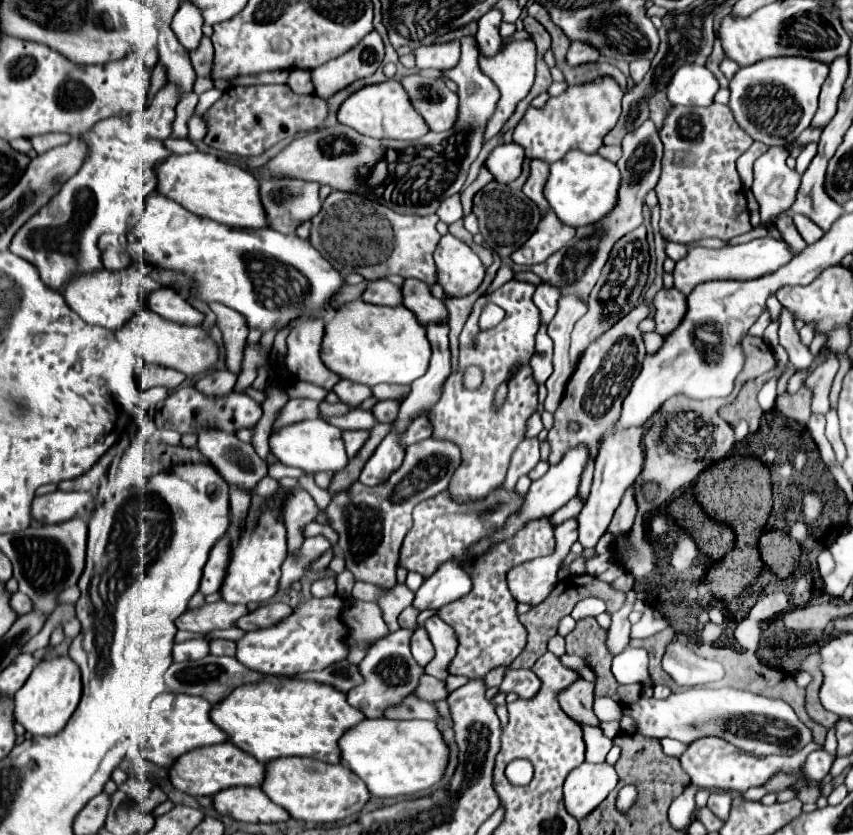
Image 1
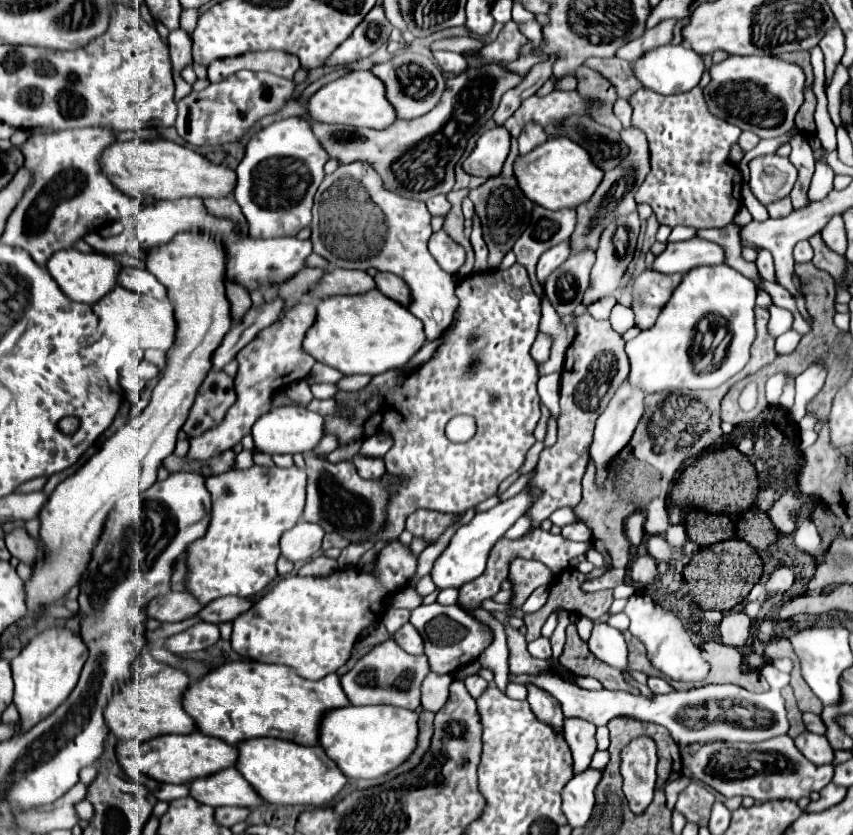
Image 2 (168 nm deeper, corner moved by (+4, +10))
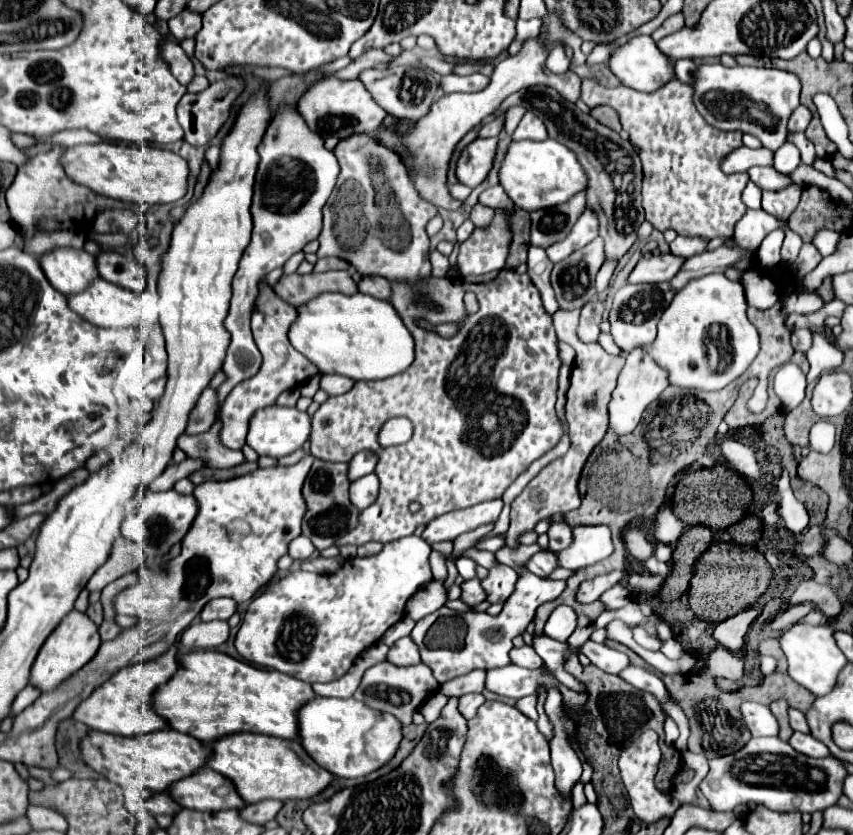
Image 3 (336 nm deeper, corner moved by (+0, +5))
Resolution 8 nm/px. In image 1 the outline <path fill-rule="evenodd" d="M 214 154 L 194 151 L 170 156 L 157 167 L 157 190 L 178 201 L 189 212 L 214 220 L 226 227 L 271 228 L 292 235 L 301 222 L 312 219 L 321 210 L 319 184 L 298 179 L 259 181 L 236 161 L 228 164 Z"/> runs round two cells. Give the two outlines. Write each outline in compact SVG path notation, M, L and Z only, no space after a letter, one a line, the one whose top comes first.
M194 151L170 156L157 167L157 190L178 201L189 212L214 220L226 227L259 229L271 228L266 209L260 197L259 180L236 161L228 164L214 154Z
M280 179L259 181L259 185L260 197L266 214L271 220L271 227L282 234L294 234L301 222L312 219L321 210L318 183L298 179Z

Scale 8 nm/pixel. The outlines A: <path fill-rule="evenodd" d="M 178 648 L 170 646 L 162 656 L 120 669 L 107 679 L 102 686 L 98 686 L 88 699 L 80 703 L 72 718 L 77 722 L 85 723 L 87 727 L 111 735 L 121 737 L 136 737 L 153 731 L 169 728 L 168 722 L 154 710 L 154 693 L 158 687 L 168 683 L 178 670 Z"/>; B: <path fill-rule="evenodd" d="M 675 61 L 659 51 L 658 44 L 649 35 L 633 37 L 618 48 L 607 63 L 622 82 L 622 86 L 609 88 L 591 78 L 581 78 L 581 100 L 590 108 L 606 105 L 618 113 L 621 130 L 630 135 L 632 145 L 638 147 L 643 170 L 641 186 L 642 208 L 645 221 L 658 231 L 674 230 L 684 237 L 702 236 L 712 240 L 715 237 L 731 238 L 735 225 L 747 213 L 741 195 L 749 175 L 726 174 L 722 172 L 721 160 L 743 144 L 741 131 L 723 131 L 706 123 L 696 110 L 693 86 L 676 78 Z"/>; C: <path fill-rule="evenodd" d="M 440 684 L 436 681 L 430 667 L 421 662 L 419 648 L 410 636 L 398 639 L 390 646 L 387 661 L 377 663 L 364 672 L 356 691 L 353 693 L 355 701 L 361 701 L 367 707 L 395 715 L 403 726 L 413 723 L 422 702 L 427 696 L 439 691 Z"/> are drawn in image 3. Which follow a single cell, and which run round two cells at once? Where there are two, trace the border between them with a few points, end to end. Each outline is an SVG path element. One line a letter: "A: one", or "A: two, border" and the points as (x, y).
A: one
B: two, border (676, 79), (674, 78), (654, 92), (648, 93), (636, 90), (630, 86), (622, 86)
C: two, border (387, 661), (398, 665), (420, 662)

